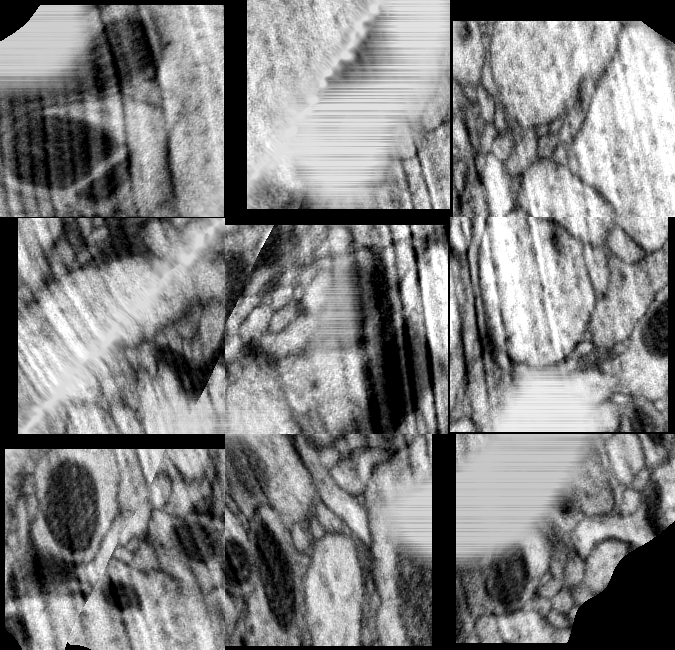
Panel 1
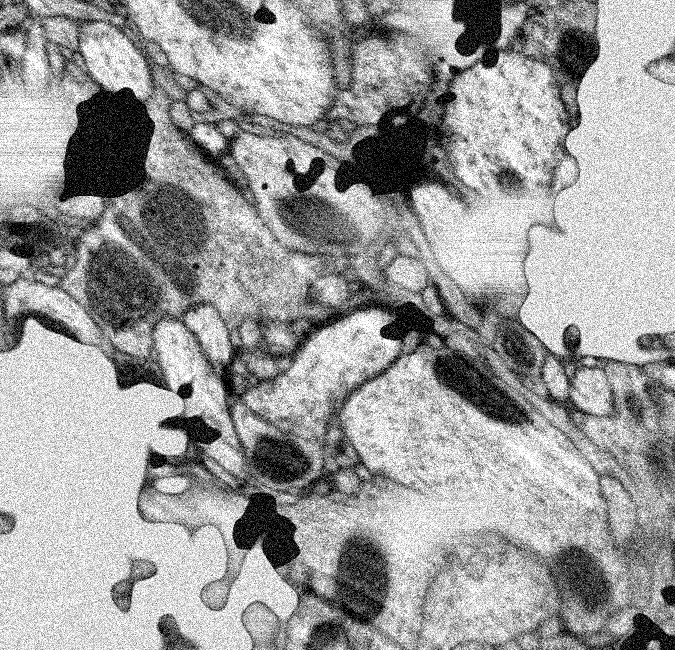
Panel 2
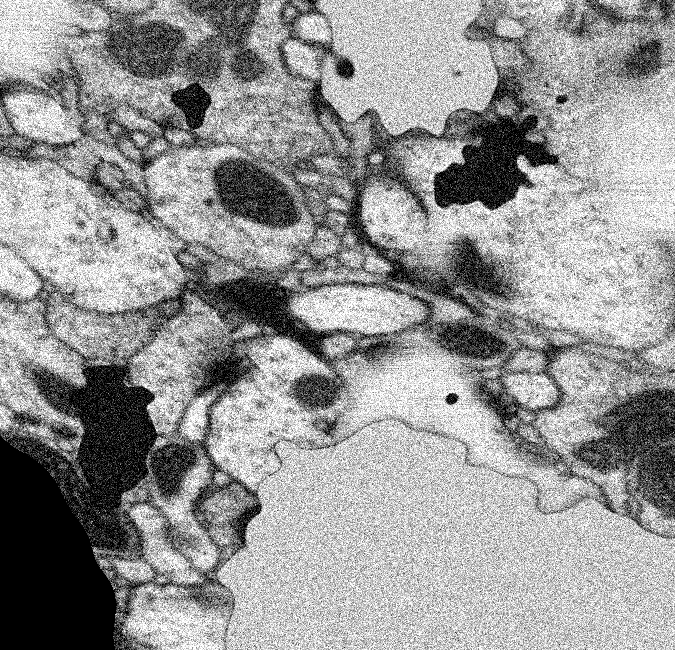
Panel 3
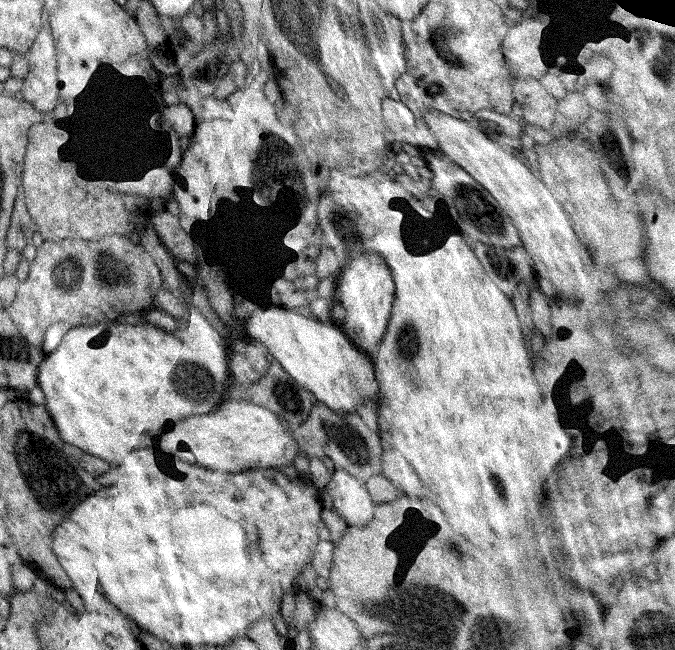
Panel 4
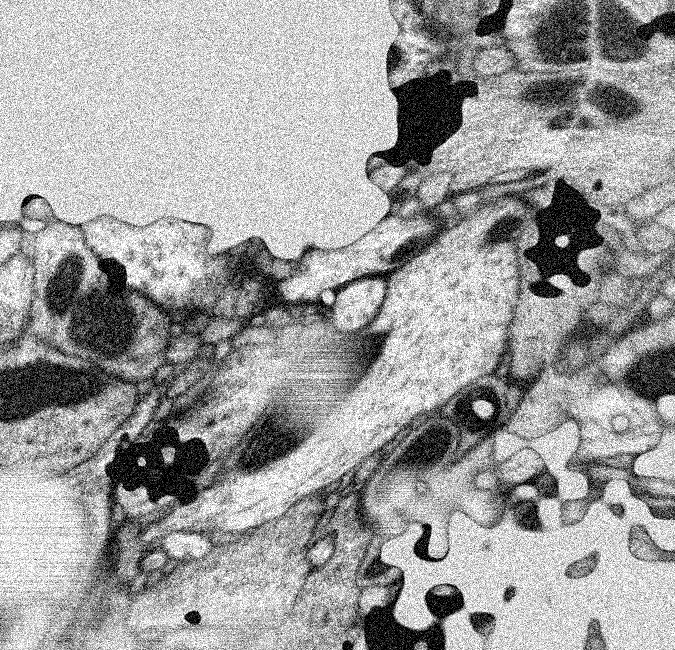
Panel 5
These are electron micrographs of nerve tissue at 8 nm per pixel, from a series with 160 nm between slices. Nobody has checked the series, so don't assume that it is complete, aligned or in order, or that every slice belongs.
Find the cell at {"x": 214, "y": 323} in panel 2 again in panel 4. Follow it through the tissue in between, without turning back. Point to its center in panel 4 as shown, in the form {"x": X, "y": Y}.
{"x": 397, "y": 117}

